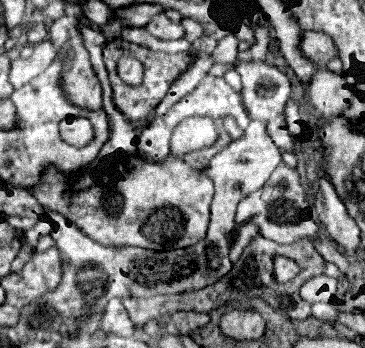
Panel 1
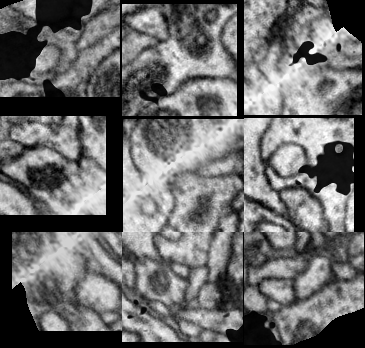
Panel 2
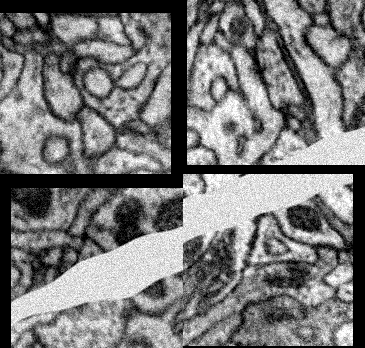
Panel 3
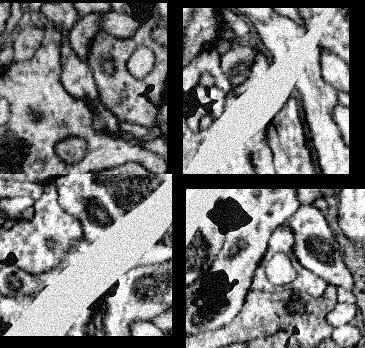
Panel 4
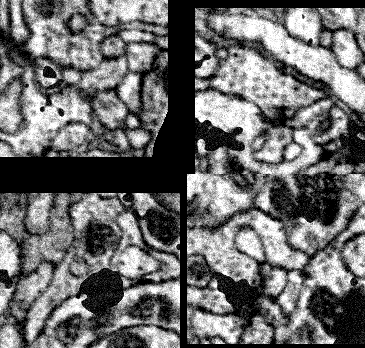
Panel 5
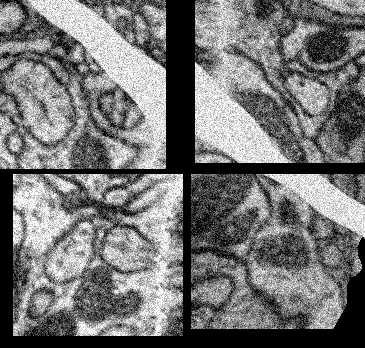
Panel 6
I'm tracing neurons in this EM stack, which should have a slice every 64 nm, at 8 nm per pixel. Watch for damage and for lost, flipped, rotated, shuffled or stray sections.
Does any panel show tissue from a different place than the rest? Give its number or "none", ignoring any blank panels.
none

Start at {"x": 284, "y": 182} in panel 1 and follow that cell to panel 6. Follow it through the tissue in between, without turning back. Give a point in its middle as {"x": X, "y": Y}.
{"x": 320, "y": 47}

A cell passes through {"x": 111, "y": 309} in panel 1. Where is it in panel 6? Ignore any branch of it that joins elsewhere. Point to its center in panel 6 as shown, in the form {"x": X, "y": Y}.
{"x": 331, "y": 255}

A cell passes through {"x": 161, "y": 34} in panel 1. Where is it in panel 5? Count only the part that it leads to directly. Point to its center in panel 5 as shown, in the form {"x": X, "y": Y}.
{"x": 140, "y": 56}

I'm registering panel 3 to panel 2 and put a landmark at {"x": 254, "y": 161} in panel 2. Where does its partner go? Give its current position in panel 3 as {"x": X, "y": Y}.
{"x": 88, "y": 156}

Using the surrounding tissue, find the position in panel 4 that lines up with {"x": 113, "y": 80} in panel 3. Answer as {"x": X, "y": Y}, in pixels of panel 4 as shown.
{"x": 121, "y": 63}

